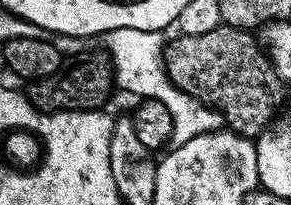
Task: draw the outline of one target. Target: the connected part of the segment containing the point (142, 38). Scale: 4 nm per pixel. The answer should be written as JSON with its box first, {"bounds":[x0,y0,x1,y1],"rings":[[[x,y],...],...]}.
{"bounds":[102,27,206,114],"rings":[[[125,27],[107,31],[102,42],[105,43],[103,46],[111,57],[117,86],[136,85],[138,96],[160,101],[171,114],[174,114],[174,107],[198,107],[198,111],[203,111],[206,107],[198,99],[179,90],[167,77],[165,62],[162,60],[166,39],[161,32]]]}

